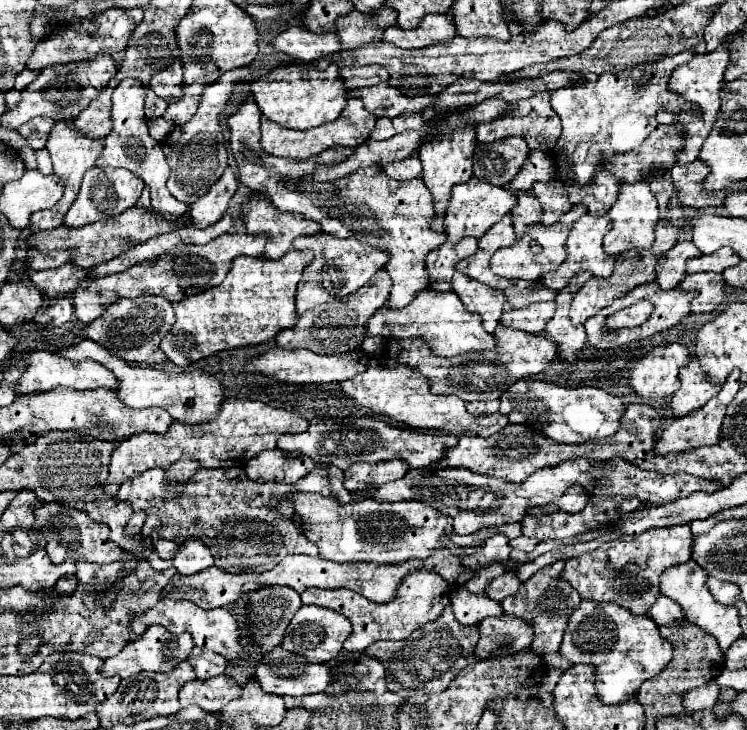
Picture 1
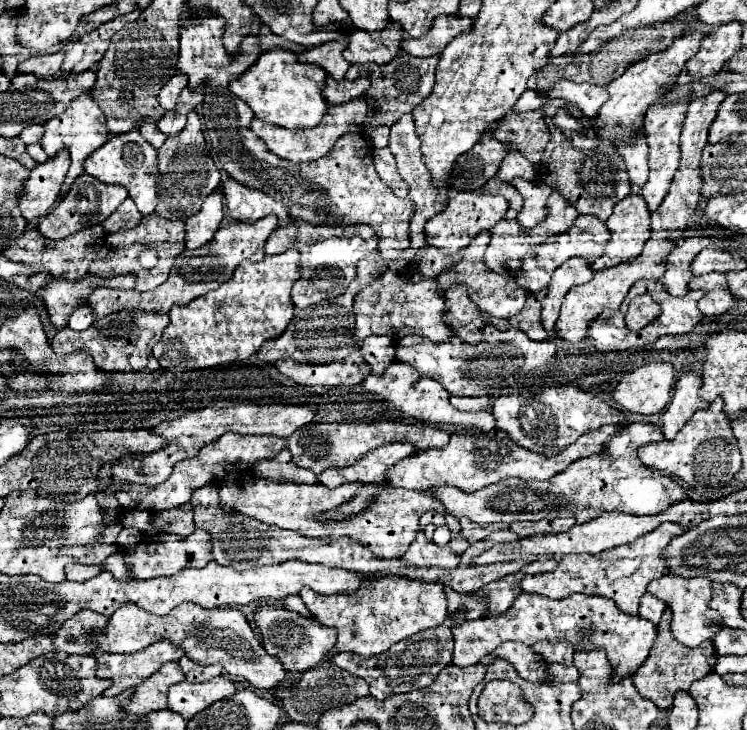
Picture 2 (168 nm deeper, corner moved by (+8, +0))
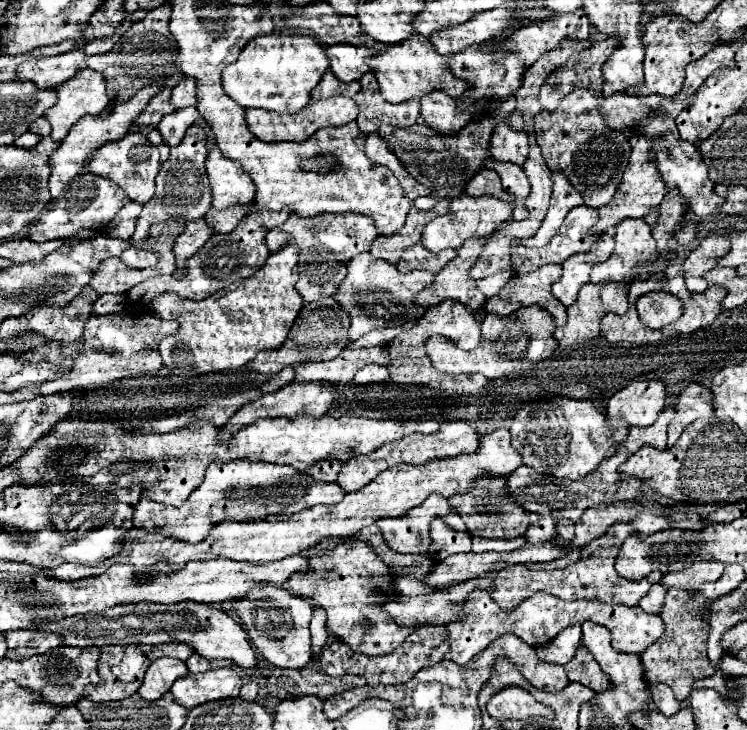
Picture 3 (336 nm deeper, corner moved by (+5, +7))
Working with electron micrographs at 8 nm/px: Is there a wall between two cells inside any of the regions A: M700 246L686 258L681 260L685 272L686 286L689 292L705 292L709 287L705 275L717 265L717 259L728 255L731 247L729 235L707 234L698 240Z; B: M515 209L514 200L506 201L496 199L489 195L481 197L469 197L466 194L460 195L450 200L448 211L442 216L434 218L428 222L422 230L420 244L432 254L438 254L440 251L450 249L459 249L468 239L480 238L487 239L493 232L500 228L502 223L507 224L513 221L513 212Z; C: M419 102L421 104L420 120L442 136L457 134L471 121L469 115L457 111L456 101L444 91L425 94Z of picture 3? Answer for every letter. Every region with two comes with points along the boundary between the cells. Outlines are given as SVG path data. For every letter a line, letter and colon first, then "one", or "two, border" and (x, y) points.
A: one
B: one
C: one

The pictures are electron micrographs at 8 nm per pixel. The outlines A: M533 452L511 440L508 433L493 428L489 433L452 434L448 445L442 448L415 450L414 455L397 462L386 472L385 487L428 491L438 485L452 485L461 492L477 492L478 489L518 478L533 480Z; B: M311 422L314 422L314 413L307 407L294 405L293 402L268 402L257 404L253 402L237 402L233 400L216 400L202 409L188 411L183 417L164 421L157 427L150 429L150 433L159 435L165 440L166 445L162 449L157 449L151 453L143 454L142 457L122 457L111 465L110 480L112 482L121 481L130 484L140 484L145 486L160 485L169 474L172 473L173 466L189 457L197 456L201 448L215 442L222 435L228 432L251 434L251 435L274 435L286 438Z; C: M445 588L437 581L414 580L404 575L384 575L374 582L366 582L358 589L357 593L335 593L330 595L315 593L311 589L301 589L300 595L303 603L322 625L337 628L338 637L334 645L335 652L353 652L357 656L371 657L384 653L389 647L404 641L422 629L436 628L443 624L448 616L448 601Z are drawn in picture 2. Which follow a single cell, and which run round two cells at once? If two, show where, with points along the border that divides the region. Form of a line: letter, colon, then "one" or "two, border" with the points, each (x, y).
A: one
B: one
C: one

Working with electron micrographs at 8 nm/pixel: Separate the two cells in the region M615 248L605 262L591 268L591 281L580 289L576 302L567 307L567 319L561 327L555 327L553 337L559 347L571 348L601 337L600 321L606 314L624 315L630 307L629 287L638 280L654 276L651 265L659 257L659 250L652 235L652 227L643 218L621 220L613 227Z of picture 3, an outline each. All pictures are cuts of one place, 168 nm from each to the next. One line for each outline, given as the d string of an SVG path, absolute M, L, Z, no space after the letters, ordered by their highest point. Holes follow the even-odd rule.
M628 218L621 220L616 227L613 227L612 231L614 232L615 248L605 262L592 266L592 284L616 284L629 288L633 282L653 277L651 265L659 257L659 250L652 235L652 227L644 222L643 218Z
M590 281L590 283L582 286L576 302L573 302L572 306L567 307L567 319L565 319L565 323L561 327L555 327L553 337L558 341L559 347L565 349L577 347L581 343L601 337L600 321L606 314L610 314L611 312L624 315L630 307L628 295L629 289L623 285L597 285L592 284Z

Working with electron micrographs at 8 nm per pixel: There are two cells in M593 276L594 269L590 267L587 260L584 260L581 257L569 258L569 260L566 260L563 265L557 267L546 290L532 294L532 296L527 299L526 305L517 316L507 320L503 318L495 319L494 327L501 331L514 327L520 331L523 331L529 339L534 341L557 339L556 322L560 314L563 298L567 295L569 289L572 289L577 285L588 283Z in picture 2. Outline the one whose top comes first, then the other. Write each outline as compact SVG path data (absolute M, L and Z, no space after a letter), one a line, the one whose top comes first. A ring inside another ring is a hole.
M572 257L563 265L557 267L553 278L546 288L546 296L542 302L540 311L541 324L545 328L549 339L557 339L556 322L560 314L563 298L569 289L577 285L588 283L594 276L594 269L587 260L581 257Z
M546 290L532 294L532 296L527 299L526 305L517 316L507 320L503 318L495 319L494 327L501 331L514 327L523 331L523 333L525 333L531 340L548 340L549 336L546 333L545 328L542 326L540 318L542 302L545 296Z

